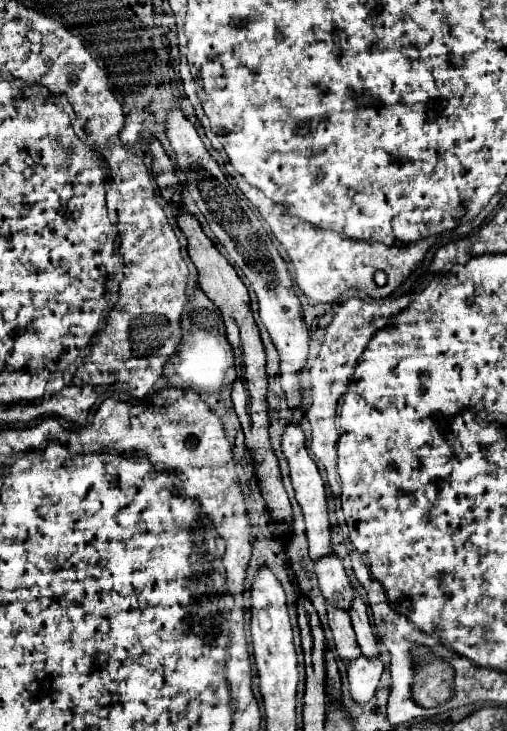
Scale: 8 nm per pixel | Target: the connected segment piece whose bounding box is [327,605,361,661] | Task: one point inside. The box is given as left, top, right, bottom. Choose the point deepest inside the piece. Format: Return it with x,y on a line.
339,621

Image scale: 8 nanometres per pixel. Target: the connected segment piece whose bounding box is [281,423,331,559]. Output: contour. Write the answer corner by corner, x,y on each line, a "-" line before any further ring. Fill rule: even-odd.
287,423
285,431
283,431
281,447
283,447
285,459
289,463
289,475
291,475
291,483
293,483
293,489
295,489
295,497
297,497
301,509
303,509
303,515
305,515
307,539
309,539
309,555
311,555
311,559
317,559
321,555
331,553
331,543
329,543
329,527
331,527
331,523
329,523
329,517
327,517
327,495
325,495
323,479
319,475
319,469
317,469
315,461
307,453
305,433
303,433
299,423

